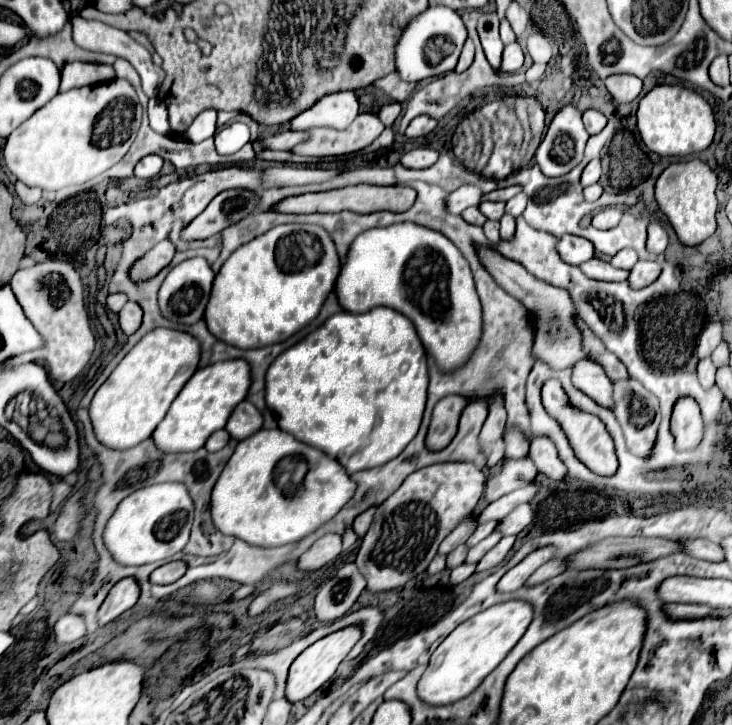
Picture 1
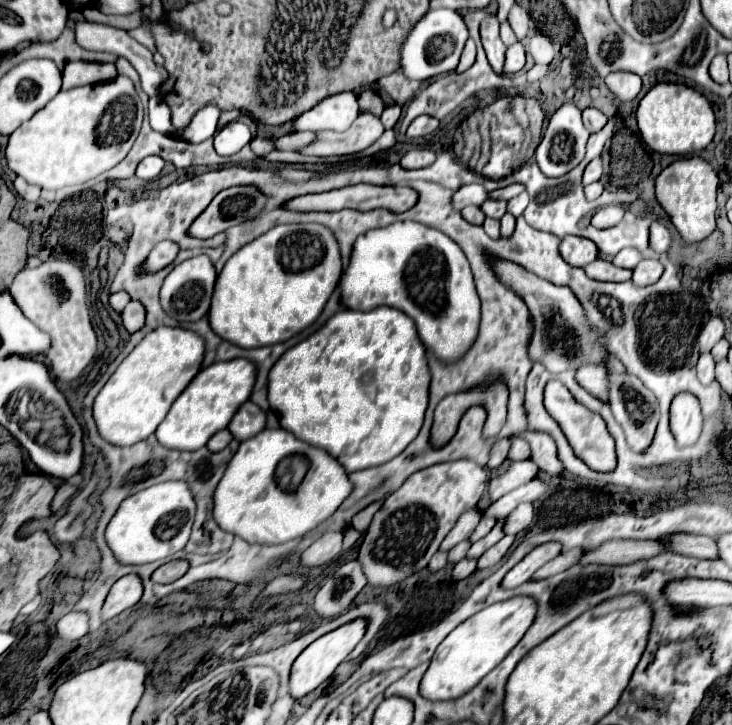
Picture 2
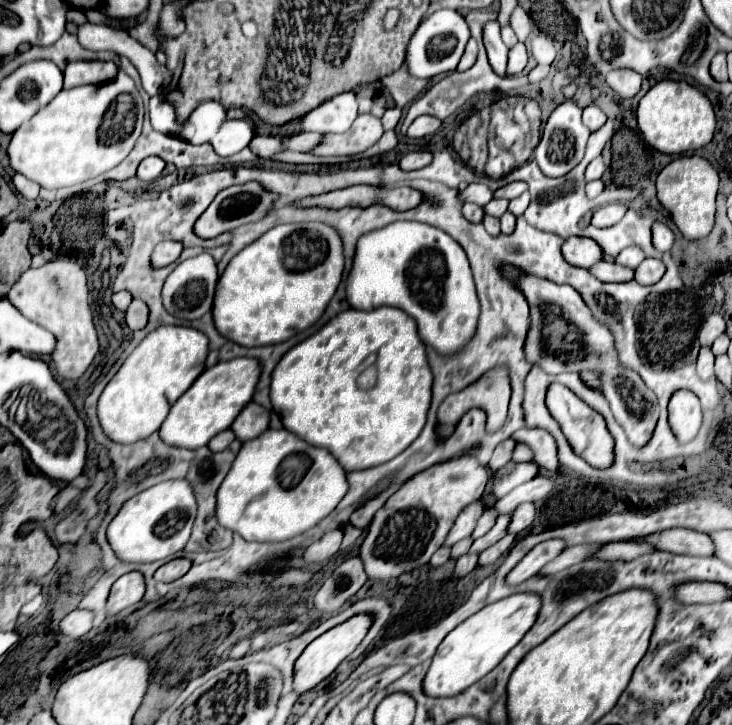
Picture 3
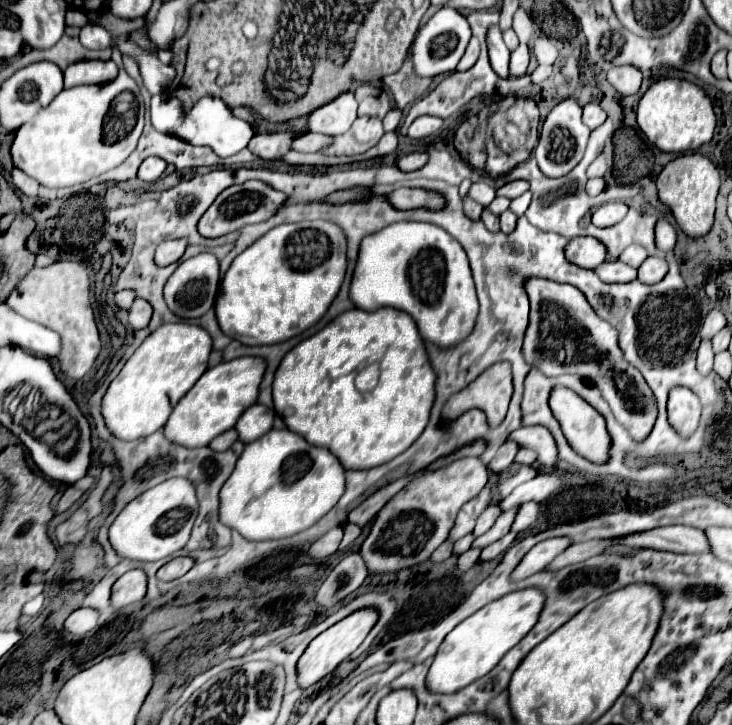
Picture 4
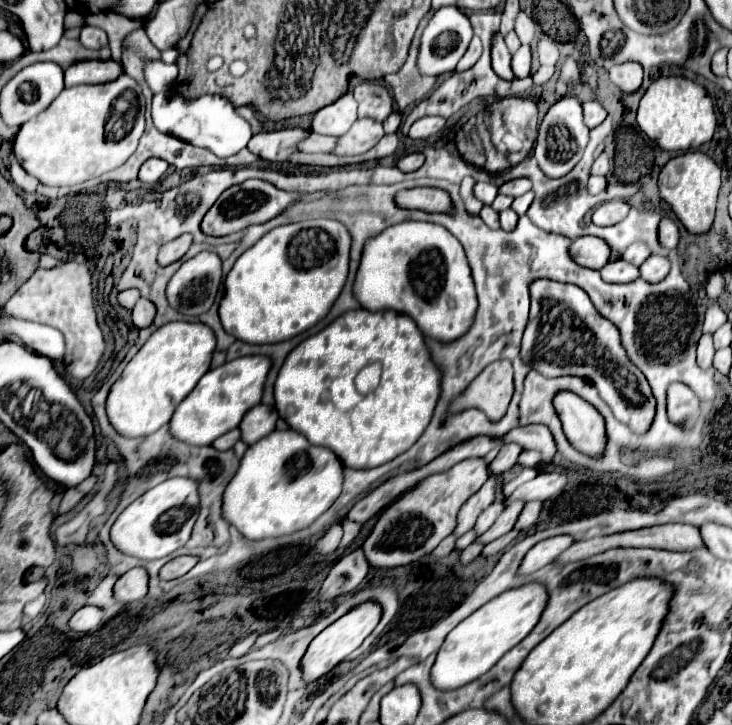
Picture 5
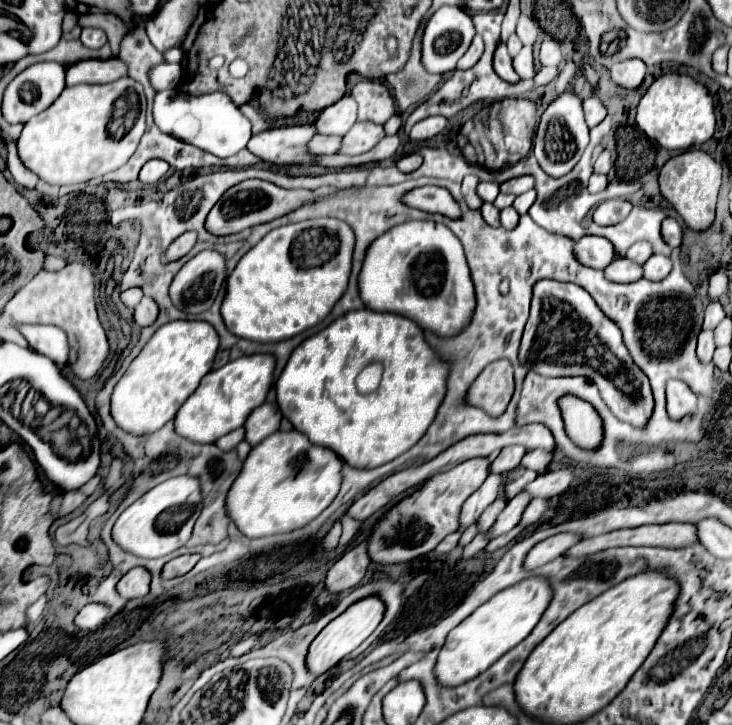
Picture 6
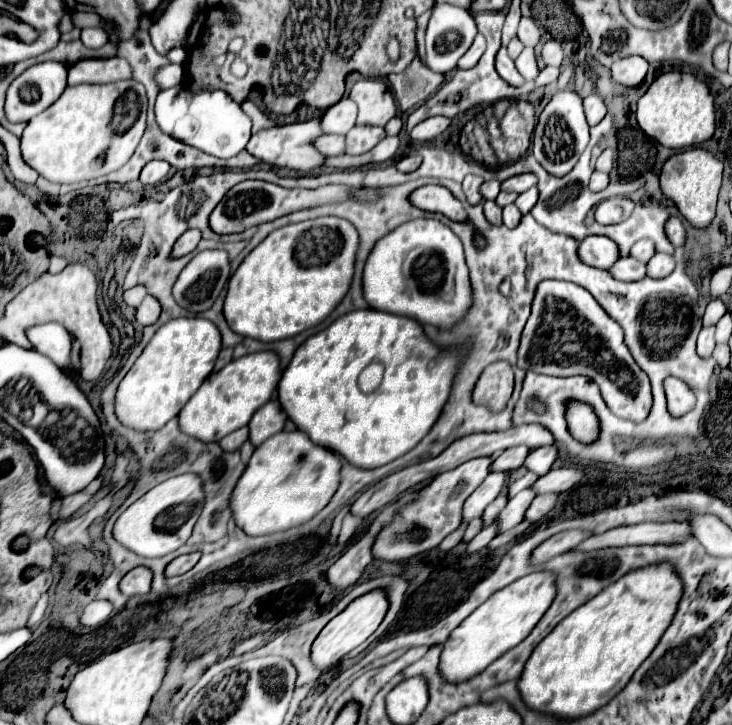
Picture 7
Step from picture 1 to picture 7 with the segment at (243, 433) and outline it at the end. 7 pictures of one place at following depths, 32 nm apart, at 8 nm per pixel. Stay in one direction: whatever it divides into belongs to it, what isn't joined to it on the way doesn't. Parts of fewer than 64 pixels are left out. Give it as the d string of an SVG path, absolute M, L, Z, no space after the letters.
M278 400L268 402L264 408L260 408L252 420L250 420L250 442L254 446L260 446L264 440L268 440L270 436L282 432L284 428L284 418L288 420L288 416L284 416L284 410L280 406Z

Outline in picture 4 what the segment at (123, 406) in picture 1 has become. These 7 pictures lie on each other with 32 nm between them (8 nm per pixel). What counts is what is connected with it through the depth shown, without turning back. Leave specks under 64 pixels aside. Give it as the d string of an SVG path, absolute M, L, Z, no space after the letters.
M176 322L154 330L126 362L102 400L102 416L110 432L122 440L138 440L162 428L180 398L206 372L210 352L212 336L202 326Z

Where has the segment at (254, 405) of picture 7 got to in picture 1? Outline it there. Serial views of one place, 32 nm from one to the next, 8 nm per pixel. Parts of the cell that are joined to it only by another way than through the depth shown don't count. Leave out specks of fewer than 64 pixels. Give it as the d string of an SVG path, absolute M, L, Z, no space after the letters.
M246 360L216 362L200 368L172 402L168 416L158 424L154 432L156 446L164 448L164 452L192 452L202 448L216 430L226 426L234 408L246 398L250 382L250 364Z

